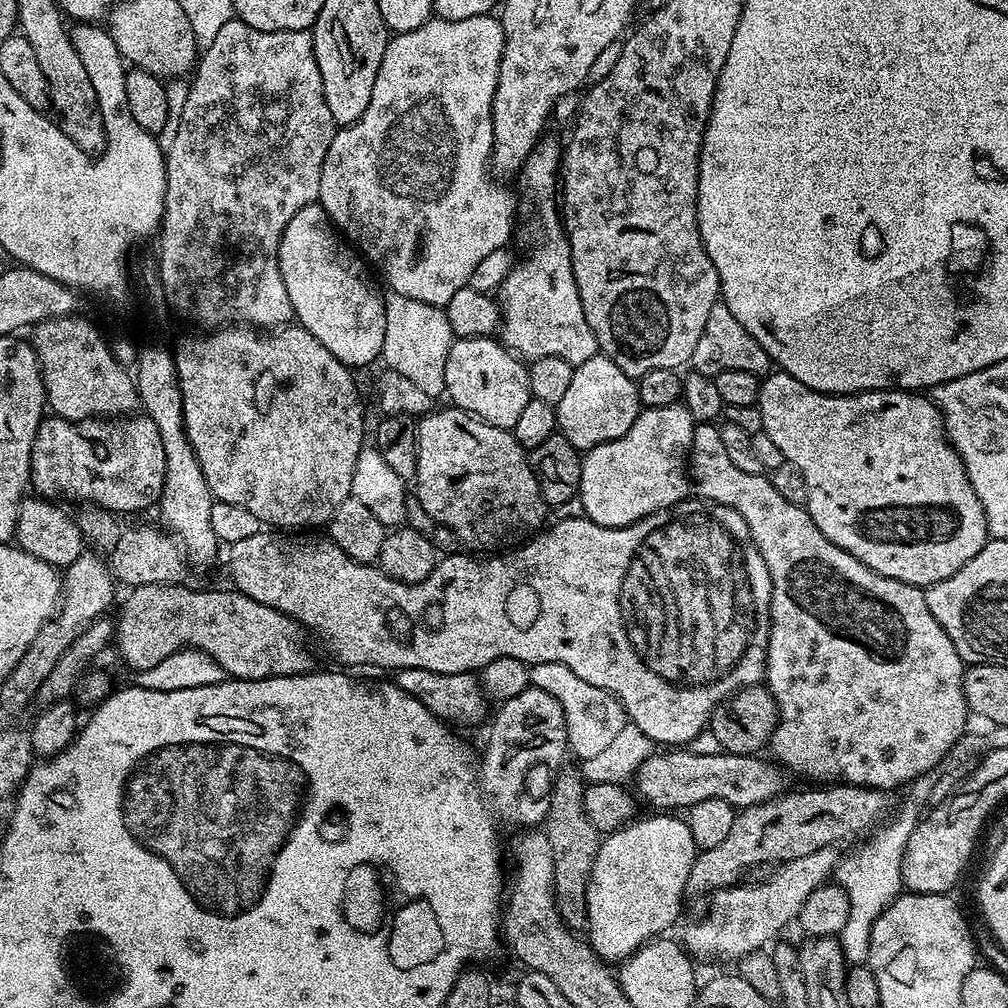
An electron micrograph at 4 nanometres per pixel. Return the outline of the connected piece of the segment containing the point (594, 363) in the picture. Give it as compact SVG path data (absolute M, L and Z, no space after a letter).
M597 354L594 358L586 358L586 362L577 364L574 367L574 378L570 378L570 387L566 389L566 395L562 402L556 406L556 427L559 435L564 436L578 450L587 450L610 442L614 438L622 438L630 426L642 411L640 395L636 389L637 381L621 370L614 361L606 355Z

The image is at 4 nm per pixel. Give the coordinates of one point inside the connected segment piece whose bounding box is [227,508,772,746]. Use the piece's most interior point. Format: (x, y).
(671, 613)

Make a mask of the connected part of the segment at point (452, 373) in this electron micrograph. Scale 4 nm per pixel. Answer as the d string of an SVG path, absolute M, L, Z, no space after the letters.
M470 336L467 338L453 339L450 354L446 358L446 382L444 390L449 400L455 407L476 416L490 426L498 426L511 430L514 422L522 415L526 402L533 400L528 377L529 365L515 352L504 347L499 339L486 336Z

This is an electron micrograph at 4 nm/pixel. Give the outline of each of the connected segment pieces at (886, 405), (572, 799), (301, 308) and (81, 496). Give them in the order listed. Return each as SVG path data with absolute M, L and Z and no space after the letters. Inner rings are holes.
M772 370L760 381L760 399L758 407L762 414L764 432L774 438L778 450L782 450L787 463L798 466L802 470L802 478L806 478L806 498L808 513L810 518L814 518L814 526L834 542L842 550L849 552L858 562L870 566L878 574L886 578L894 578L898 582L915 584L917 586L927 586L942 582L942 578L950 578L978 550L982 550L990 539L988 530L988 519L984 513L982 502L978 494L972 488L970 478L964 469L964 463L960 461L960 456L955 448L948 443L948 434L944 431L944 417L940 414L940 409L927 395L917 394L912 390L885 390L882 392L857 392L851 396L831 396L829 392L819 392L810 386L802 386L798 378L779 370Z
M575 767L560 772L546 796L546 807L542 830L550 838L550 850L554 850L554 886L556 908L564 923L573 930L580 930L588 923L584 899L588 889L590 870L600 849L601 833L596 831L594 822L586 818L584 789L586 783Z
M317 202L290 218L276 257L299 327L314 334L343 364L368 364L384 351L384 296L372 289L366 277L352 269L351 262L343 256L339 239L337 229L328 219L328 211Z
M55 414L49 415L41 420L40 429L36 431L34 446L32 447L32 475L30 477L30 488L40 498L60 498L65 496L68 500L81 500L81 505L104 508L113 514L128 514L124 512L140 512L159 501L164 489L166 478L166 450L162 448L162 434L158 434L158 426L146 414L128 414L123 418L93 418L90 420L64 420Z

